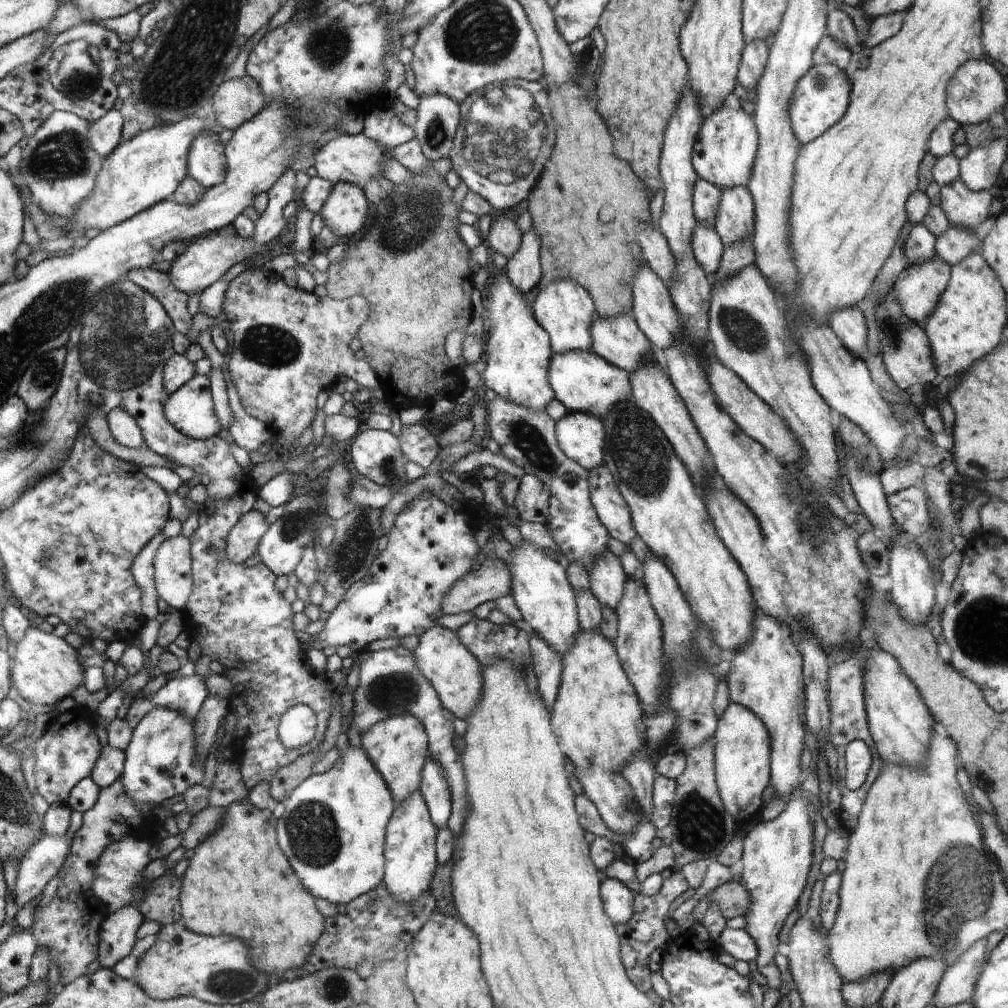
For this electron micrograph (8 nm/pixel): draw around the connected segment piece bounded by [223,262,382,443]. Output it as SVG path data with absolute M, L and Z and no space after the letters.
M254 262L250 270L239 274L236 280L228 284L228 290L224 294L223 310L234 334L228 370L244 410L272 430L282 431L283 438L288 442L296 443L296 438L316 416L318 392L332 386L340 376L356 381L360 389L368 388L373 391L382 387L373 368L365 359L356 360L354 352L348 346L348 342L356 336L358 328L364 326L369 319L369 301L358 295L347 299L333 299L328 295L320 298L300 287L286 286L284 280L276 274L268 272L266 278L266 270L259 268L260 265L261 263Z

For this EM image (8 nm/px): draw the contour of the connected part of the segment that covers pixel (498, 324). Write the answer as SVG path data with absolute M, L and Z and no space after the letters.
M501 271L486 287L489 290L488 305L485 308L480 304L476 308L477 316L483 322L485 317L489 317L491 322L488 342L484 345L486 369L480 376L497 396L512 400L524 408L544 412L544 408L554 399L549 377L550 358L553 356L549 334L538 324L532 308L528 306L526 294L518 292L504 272Z

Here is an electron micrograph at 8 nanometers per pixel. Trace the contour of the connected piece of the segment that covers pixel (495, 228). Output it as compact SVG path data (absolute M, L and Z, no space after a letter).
M508 217L493 219L488 237L484 238L486 246L495 253L510 259L521 244L521 232L516 222Z

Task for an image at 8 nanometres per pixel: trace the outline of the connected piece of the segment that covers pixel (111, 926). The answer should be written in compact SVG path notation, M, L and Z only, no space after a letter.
M124 907L107 915L99 932L101 939L97 960L100 968L112 969L132 952L142 921L143 916L136 907Z

